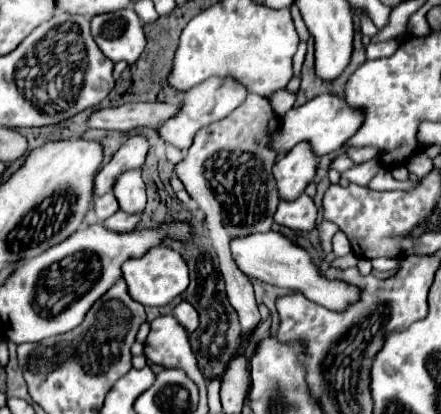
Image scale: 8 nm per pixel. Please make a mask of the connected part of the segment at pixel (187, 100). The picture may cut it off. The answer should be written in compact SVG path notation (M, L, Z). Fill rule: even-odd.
M207 80L205 84L199 84L197 88L191 88L189 92L185 92L185 96L179 104L181 106L179 112L173 118L165 120L157 128L157 132L167 144L173 144L181 152L187 152L187 148L191 146L193 136L199 128L203 128L205 124L211 124L215 120L221 120L221 116L231 114L239 104L243 104L245 96L247 96L245 88L241 88L241 84L233 84L233 80Z

